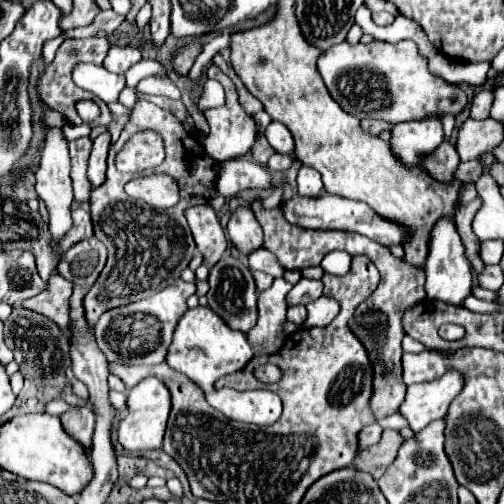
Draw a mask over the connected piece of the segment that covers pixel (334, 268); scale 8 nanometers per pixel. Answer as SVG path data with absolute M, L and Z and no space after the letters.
M341 250L329 252L321 262L321 268L329 274L347 274L349 266L351 266L351 256Z

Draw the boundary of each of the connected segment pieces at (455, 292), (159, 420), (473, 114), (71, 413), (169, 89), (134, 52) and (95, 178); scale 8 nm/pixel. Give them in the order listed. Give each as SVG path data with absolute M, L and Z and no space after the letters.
M441 218L437 226L433 228L433 242L429 244L429 258L425 264L425 292L431 300L441 300L447 304L463 304L463 300L471 294L473 288L473 268L465 254L465 246L457 234L455 222L449 222L449 218Z
M147 378L133 386L127 396L127 414L117 424L117 440L127 452L141 452L141 450L157 450L161 448L167 416L171 410L169 402L169 390L157 380Z
M483 88L479 94L473 96L471 100L471 106L469 106L469 118L475 118L475 120L481 120L481 118L487 118L489 116L489 110L491 110L491 104L493 104L493 92L489 88Z
M73 406L71 410L65 412L65 416L61 416L61 424L65 428L65 432L71 434L71 438L81 440L87 456L91 454L91 438L93 438L93 428L95 428L95 414L87 408L87 406Z
M149 76L149 78L143 78L139 84L137 84L137 90L141 94L155 94L155 96L169 96L173 100L177 100L181 96L181 92L177 90L177 86L171 82L171 78L167 76Z
M113 46L104 60L103 66L115 74L123 74L141 59L138 49L129 46Z
M101 134L95 142L101 142L101 146L93 146L91 156L89 156L89 168L87 168L87 176L89 176L89 182L93 188L97 188L105 182L107 152L109 152L109 144L111 144L111 136Z

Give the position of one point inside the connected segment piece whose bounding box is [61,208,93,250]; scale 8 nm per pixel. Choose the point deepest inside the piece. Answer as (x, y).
(82, 228)

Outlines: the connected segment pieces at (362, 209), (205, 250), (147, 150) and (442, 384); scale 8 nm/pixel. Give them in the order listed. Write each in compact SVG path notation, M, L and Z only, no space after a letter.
M295 194L291 200L281 202L281 210L283 216L289 224L299 226L299 228L309 228L309 230L343 230L343 232L357 232L363 234L379 244L401 244L405 238L405 232L401 232L399 226L393 226L391 222L385 222L383 218L377 218L377 214L373 214L373 210L369 206L365 206L363 202L355 202L355 200L345 200L341 196L333 196L333 194L323 194L319 198L309 198L309 196L299 196Z
M195 206L195 208L185 210L185 216L191 226L195 244L205 258L205 264L209 268L215 266L227 250L227 238L225 238L225 232L223 232L213 208L211 206Z
M153 132L135 134L127 146L117 156L117 170L121 172L143 172L147 168L155 168L163 162L163 142Z
M449 370L441 380L411 384L399 408L399 414L405 416L413 432L419 432L429 422L445 416L449 402L461 392L461 386L461 374L457 374L455 370Z

